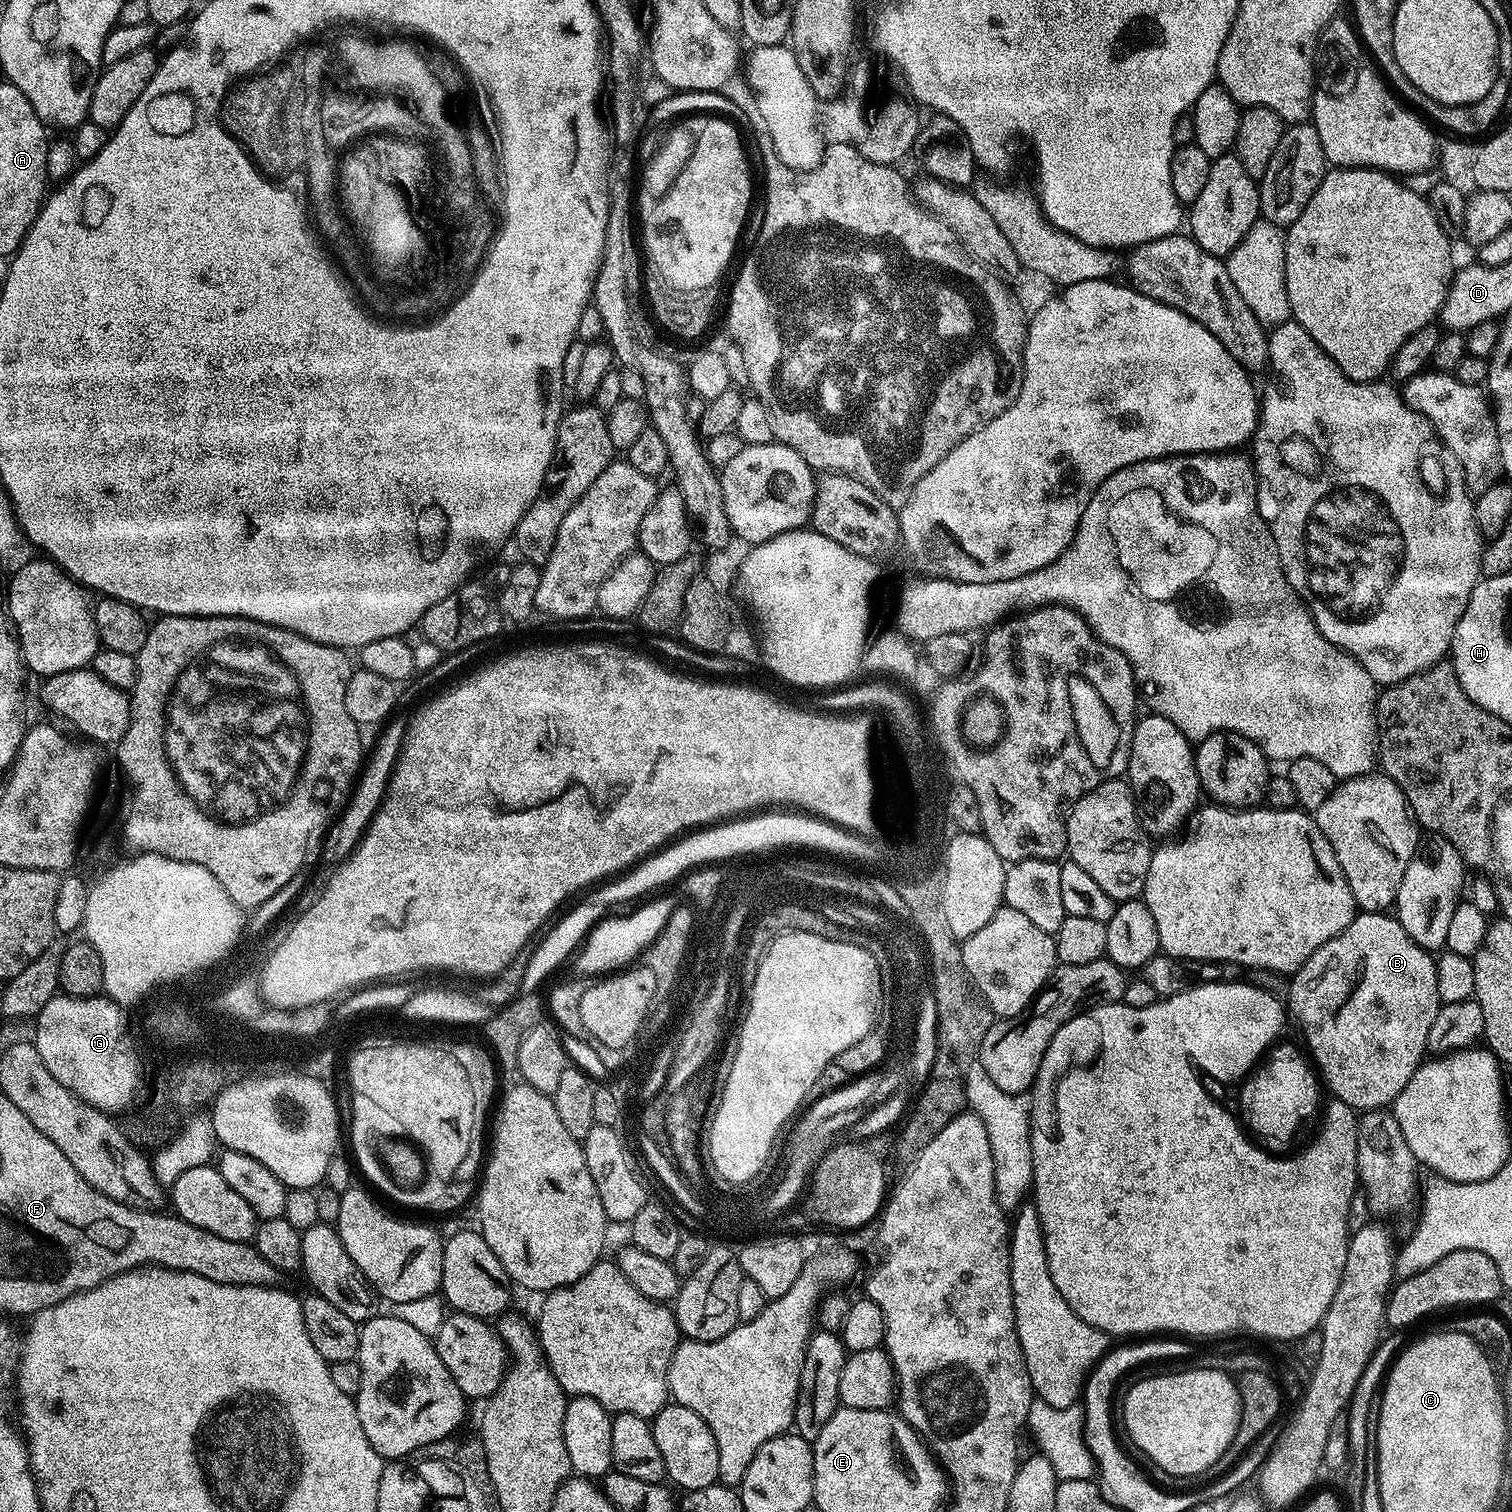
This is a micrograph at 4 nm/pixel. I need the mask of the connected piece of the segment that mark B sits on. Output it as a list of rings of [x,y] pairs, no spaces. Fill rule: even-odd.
[[[1361,911],[1330,942],[1326,942],[1318,951],[1316,951],[1308,961],[1291,977],[1288,991],[1286,993],[1286,1008],[1296,1019],[1296,1024],[1300,1027],[1300,1032],[1304,1035],[1304,1040],[1308,1043],[1307,1051],[1322,1077],[1323,1083],[1332,1091],[1331,1095],[1337,1100],[1346,1102],[1351,1108],[1357,1110],[1384,1110],[1391,1105],[1392,1101],[1402,1094],[1406,1082],[1414,1078],[1414,1074],[1420,1068],[1426,1059],[1428,1052],[1428,1039],[1430,1038],[1430,1026],[1434,1026],[1434,1018],[1438,1018],[1438,1010],[1441,1002],[1438,998],[1438,976],[1436,974],[1436,962],[1433,953],[1429,949],[1418,946],[1402,930],[1402,926],[1396,921],[1395,915],[1385,914],[1382,912],[1365,912]]]

